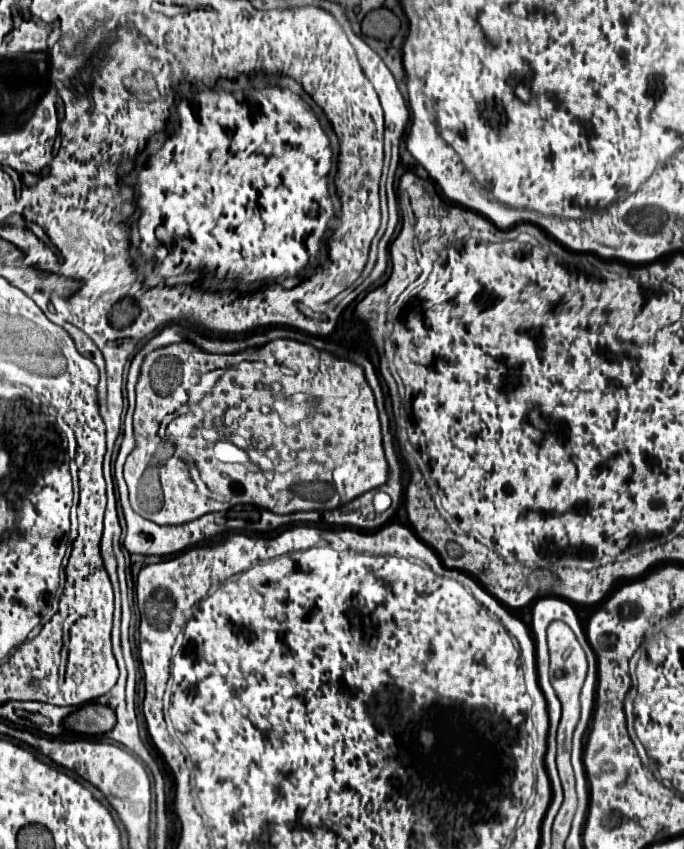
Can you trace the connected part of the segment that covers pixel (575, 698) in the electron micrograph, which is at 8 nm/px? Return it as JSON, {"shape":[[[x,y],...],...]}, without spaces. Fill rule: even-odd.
{"shape":[[[555,620],[549,624],[547,642],[549,642],[549,654],[551,654],[551,684],[563,704],[563,716],[557,730],[557,758],[571,758],[571,736],[579,720],[579,692],[587,674],[587,660],[573,630],[561,620]]]}

